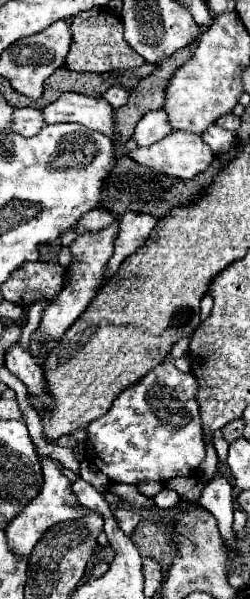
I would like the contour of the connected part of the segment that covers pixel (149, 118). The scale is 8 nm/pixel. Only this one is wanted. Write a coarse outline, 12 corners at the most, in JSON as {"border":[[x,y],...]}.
{"border":[[166,111],[146,113],[132,135],[148,147],[172,133]]}

